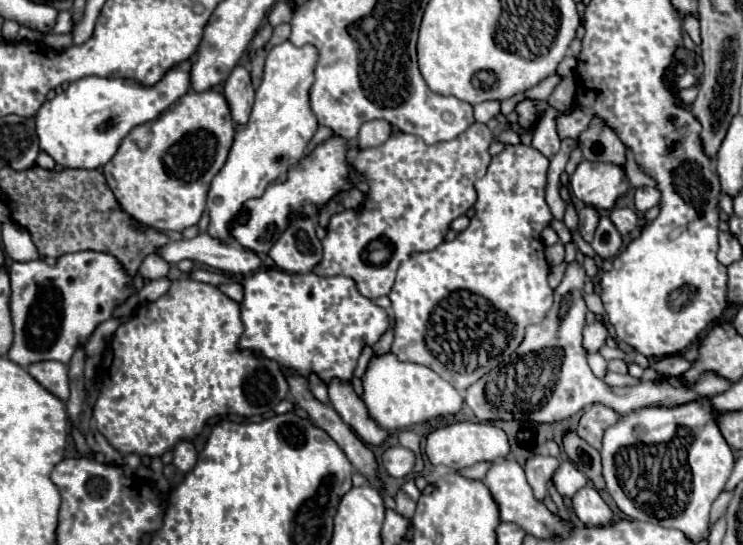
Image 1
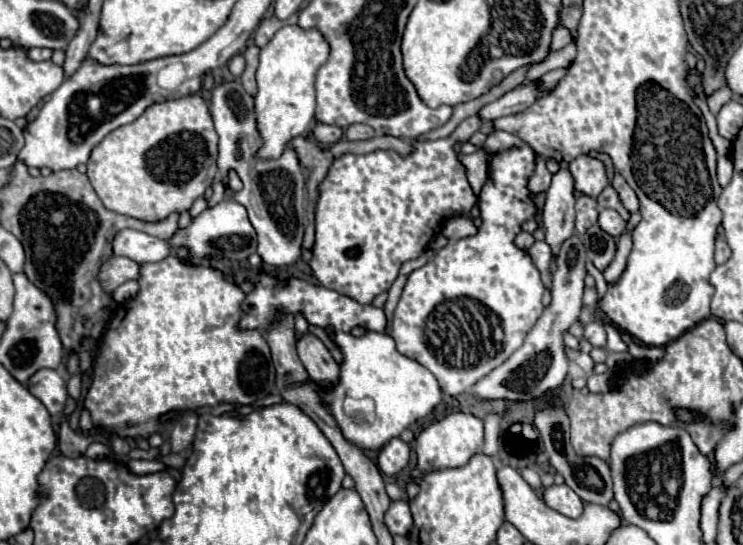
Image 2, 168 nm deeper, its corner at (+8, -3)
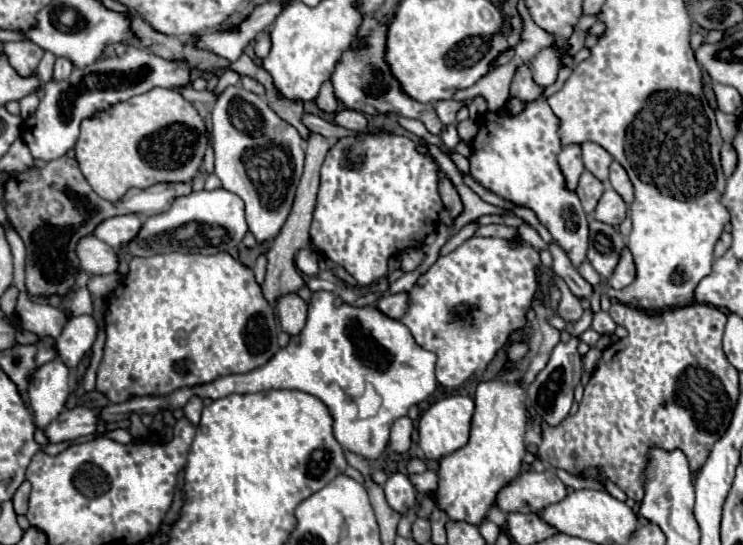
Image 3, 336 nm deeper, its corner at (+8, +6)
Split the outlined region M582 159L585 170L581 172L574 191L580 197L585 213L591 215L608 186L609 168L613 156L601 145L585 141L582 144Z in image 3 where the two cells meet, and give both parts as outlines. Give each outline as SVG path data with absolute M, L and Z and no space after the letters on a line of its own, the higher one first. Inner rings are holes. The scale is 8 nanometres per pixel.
M585 141L582 144L582 159L585 169L593 173L597 179L608 185L609 168L613 162L613 156L601 145L592 141Z
M585 169L581 172L574 191L580 197L583 210L585 210L586 214L593 214L595 206L597 206L597 202L601 199L601 195L606 191L607 186L600 179L597 179L593 173L589 172L589 170Z

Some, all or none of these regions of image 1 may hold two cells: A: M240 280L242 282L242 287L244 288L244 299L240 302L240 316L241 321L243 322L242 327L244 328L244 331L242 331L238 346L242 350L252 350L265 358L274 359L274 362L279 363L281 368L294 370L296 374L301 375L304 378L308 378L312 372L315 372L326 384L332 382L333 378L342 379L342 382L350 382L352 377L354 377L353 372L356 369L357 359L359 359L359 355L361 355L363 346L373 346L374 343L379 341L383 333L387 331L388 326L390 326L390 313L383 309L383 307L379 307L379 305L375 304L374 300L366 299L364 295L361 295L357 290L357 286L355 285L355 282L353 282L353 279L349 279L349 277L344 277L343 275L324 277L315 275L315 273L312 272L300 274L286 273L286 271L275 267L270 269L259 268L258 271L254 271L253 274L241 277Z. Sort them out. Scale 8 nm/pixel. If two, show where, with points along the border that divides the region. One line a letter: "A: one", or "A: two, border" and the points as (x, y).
A: one

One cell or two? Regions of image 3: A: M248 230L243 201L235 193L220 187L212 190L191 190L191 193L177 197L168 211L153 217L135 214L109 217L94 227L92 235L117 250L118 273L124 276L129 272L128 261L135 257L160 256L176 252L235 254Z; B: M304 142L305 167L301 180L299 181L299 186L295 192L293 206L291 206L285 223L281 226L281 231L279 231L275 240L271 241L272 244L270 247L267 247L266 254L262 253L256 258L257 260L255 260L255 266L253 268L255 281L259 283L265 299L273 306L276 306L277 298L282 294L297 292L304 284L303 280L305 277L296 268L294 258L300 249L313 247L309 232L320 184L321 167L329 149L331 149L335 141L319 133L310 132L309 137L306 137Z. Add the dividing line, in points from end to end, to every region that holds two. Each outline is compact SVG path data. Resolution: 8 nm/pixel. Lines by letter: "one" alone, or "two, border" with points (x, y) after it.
A: two, border (142, 217), (140, 228), (136, 235), (122, 244), (117, 250)
B: two, border (266, 254), (266, 272), (260, 285)

